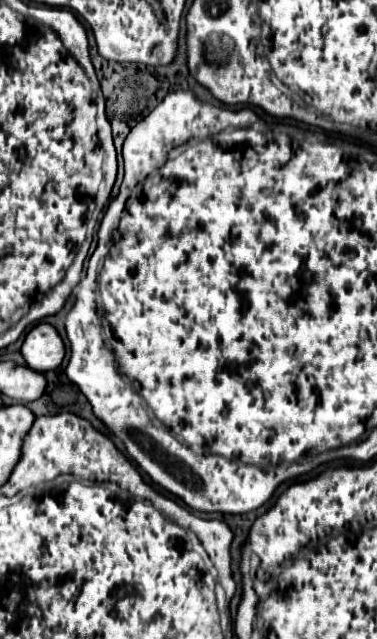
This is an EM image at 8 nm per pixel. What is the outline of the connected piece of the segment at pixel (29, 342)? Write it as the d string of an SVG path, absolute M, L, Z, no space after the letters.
M36 324L24 338L20 348L26 364L36 372L54 370L64 358L64 344L50 324Z

